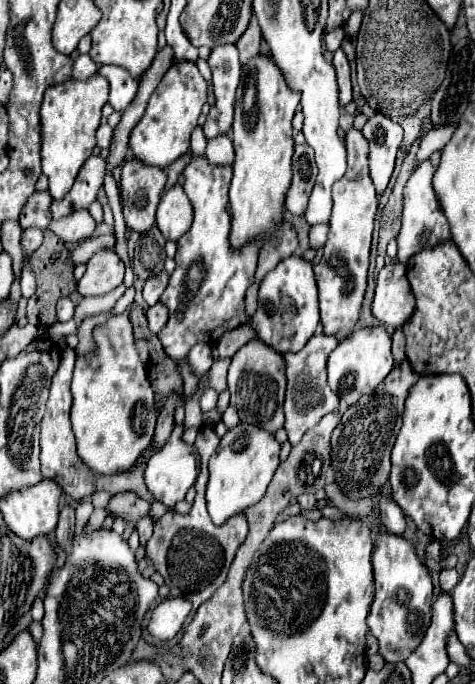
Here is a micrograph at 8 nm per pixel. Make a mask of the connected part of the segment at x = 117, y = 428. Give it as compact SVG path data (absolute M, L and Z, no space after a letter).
M130 310L110 316L92 330L96 348L76 356L72 376L72 430L78 444L78 456L96 474L126 472L152 442L156 412L154 390L148 372L138 356Z

